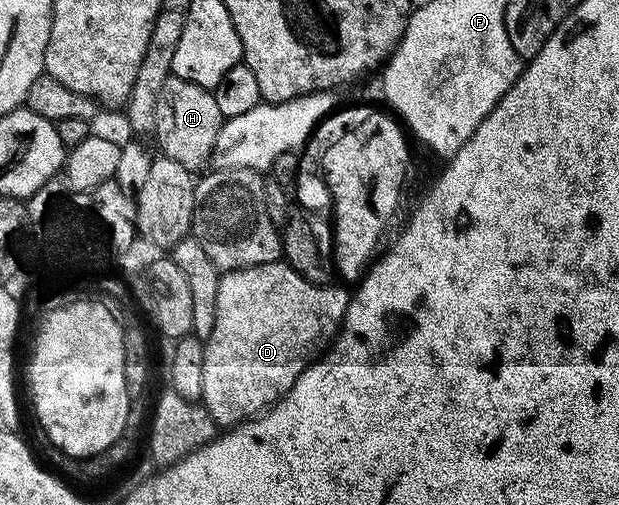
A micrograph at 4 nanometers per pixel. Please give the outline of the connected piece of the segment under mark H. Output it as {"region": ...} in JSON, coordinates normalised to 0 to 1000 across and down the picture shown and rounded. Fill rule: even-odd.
{"region":[[[273,152],[267,166],[260,166],[260,184],[254,190],[247,275],[257,287],[255,303],[273,317],[286,317],[292,333],[310,341],[326,339],[326,329],[333,331],[339,319],[341,301],[351,281],[351,261],[357,261],[362,240],[342,180],[305,158]]]}

